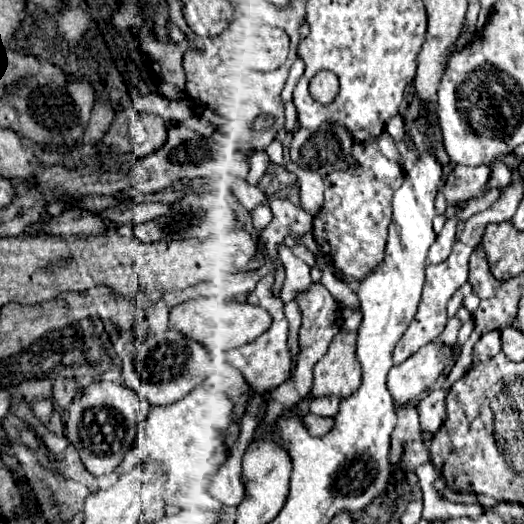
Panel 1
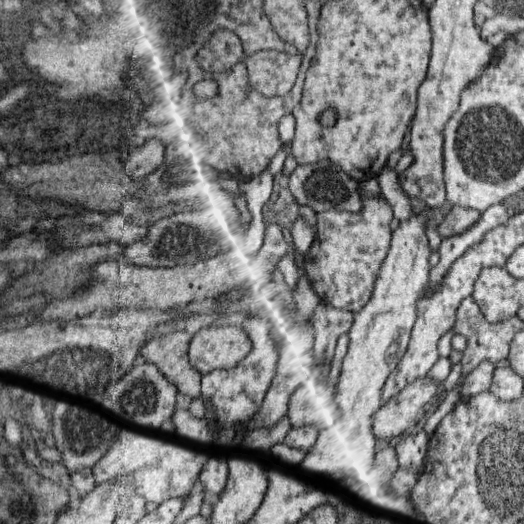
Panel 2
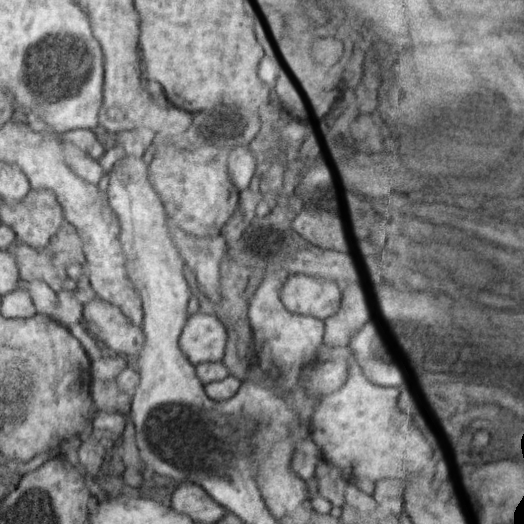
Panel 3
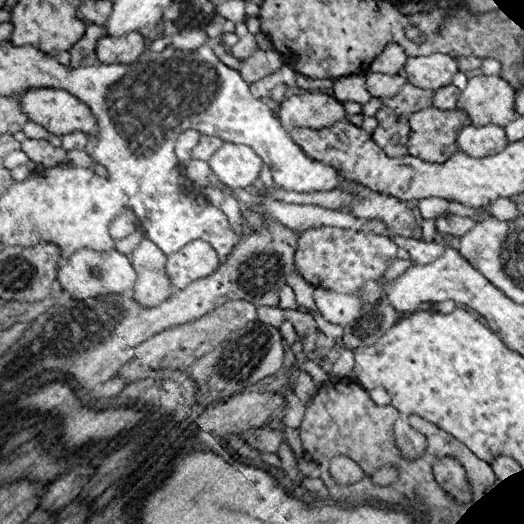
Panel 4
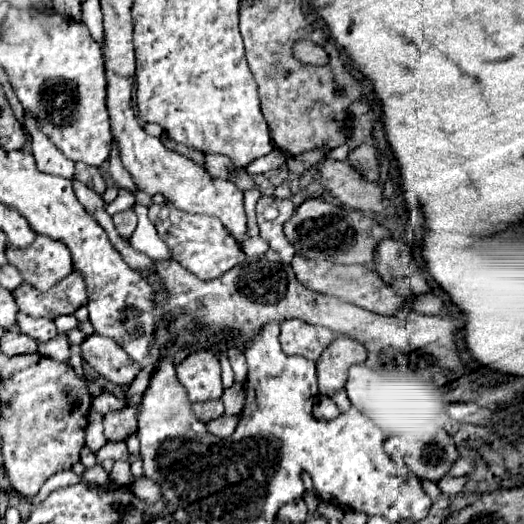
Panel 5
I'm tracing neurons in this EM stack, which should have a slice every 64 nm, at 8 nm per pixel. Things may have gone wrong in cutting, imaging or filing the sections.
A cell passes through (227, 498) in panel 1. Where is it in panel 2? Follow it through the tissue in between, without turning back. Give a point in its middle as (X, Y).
(213, 475)

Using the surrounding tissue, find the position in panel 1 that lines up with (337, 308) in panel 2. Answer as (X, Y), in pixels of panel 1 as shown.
(347, 273)

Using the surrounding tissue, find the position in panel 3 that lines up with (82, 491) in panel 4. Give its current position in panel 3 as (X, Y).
(522, 227)

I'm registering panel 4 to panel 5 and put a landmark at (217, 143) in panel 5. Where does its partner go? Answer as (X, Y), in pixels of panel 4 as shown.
(390, 339)

